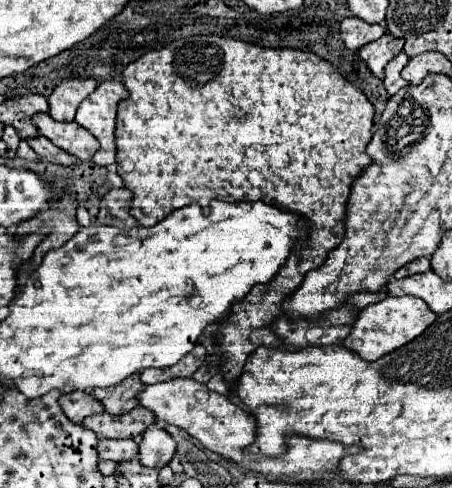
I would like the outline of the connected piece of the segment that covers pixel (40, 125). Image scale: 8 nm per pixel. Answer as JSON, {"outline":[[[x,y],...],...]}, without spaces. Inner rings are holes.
{"outline":[[[36,114],[34,126],[42,136],[78,160],[90,160],[98,148],[98,140],[76,122],[56,122],[50,114]]]}

